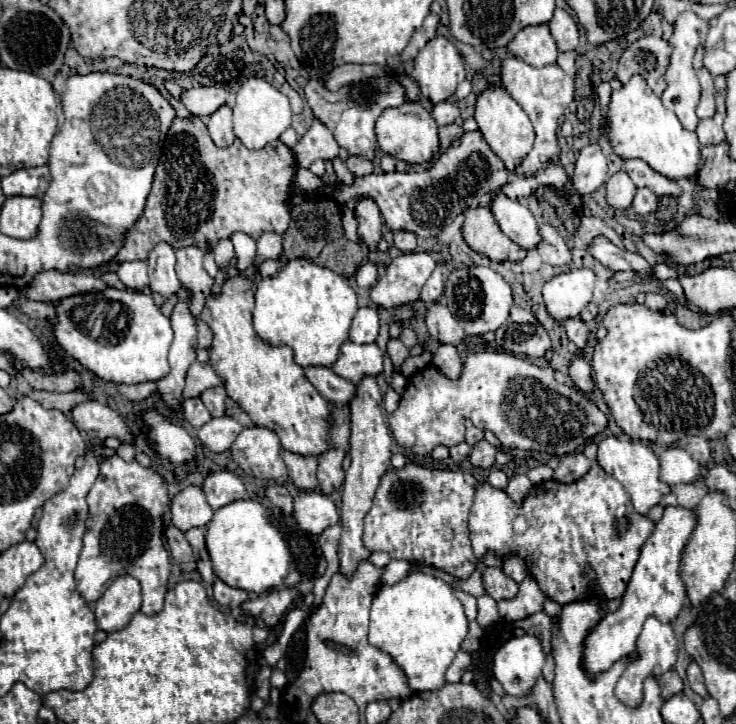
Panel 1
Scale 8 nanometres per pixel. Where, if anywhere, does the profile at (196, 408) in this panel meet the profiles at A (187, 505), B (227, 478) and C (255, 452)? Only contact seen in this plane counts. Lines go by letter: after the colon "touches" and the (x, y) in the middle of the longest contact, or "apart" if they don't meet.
A: apart
B: apart
C: apart

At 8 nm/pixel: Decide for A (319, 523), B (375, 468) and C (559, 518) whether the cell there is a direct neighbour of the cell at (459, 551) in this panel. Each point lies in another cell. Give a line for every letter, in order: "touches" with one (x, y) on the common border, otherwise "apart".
A: apart
B: touches (370, 511)
C: touches (468, 525)

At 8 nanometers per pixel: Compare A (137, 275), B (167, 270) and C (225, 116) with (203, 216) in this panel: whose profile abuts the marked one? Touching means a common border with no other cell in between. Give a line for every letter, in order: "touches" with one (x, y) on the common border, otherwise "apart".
A: touches (130, 261)
B: touches (159, 242)
C: touches (213, 141)

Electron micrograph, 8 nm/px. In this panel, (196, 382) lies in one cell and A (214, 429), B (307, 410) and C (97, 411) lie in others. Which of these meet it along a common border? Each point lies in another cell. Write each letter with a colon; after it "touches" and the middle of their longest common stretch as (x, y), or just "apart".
A: apart
B: touches (215, 372)
C: apart

